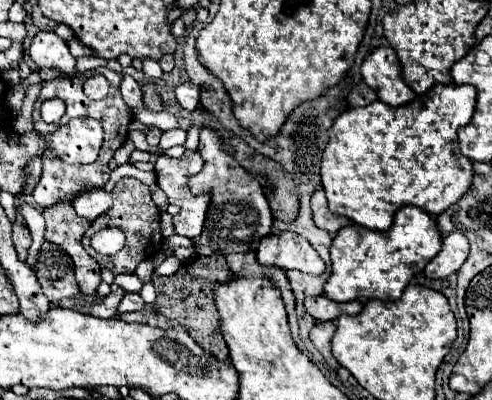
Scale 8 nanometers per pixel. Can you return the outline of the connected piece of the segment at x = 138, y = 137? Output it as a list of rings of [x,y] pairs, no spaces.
[[[146,128],[146,130],[142,130],[142,132],[138,132],[138,130],[132,130],[130,132],[130,140],[134,142],[134,146],[138,148],[138,150],[142,150],[142,152],[150,152],[151,154],[163,154],[164,151],[160,149],[158,146],[151,147],[148,144],[144,144],[144,138],[146,138],[146,134],[150,132],[150,128]]]

